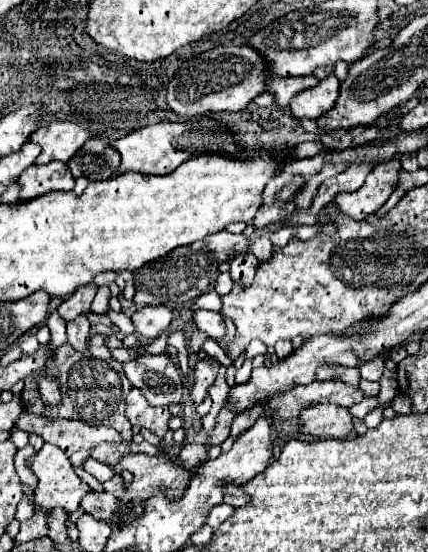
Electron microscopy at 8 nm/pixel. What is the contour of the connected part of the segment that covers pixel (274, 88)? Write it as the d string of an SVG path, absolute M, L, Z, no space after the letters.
M313 75L273 78L266 82L266 90L275 97L275 105L279 109L287 109L291 97L311 85L317 85Z

